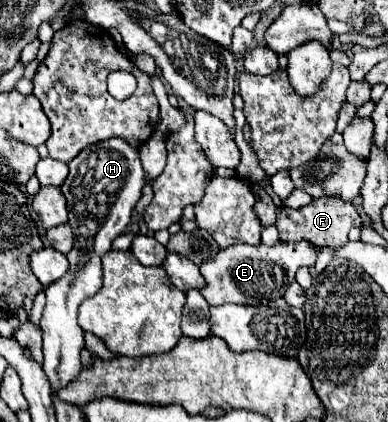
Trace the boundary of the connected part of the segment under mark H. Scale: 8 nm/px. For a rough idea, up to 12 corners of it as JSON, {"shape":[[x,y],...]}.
{"shape":[[119,137],[69,161],[75,245],[45,287],[43,371],[53,391],[81,369],[77,309],[101,255],[129,225],[145,169]]}

